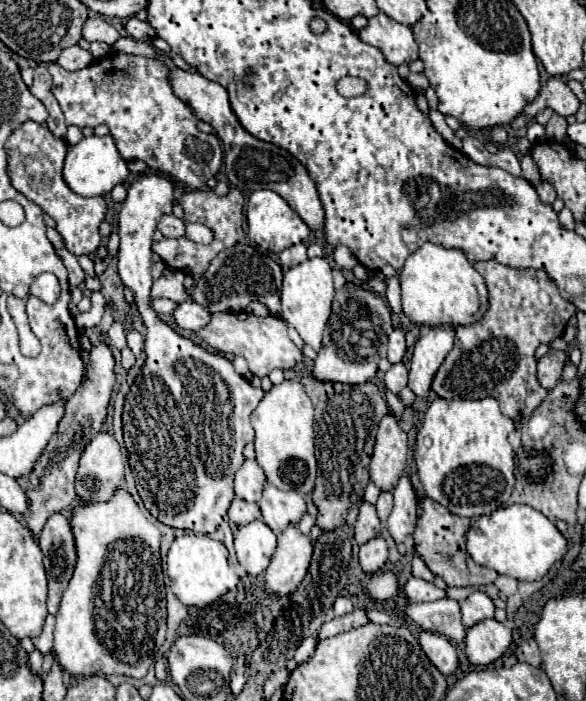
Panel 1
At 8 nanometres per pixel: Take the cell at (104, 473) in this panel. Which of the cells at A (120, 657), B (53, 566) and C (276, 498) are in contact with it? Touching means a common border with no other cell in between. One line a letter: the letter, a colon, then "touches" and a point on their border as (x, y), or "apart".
A: touches (104, 501)
B: apart
C: apart

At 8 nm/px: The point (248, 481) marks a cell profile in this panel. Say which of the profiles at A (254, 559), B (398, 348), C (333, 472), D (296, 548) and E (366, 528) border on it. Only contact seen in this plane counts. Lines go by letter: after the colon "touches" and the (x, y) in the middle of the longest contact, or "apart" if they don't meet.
A: apart
B: apart
C: apart
D: apart
E: apart

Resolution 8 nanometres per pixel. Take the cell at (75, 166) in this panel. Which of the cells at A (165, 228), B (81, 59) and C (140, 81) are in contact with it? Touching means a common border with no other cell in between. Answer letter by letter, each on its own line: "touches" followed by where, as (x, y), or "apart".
A: apart
B: apart
C: touches (117, 148)

